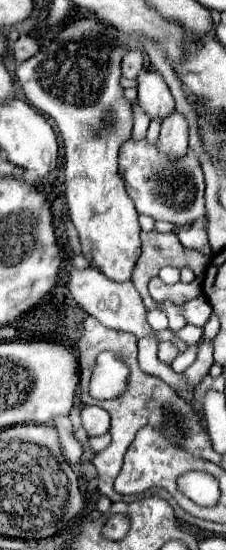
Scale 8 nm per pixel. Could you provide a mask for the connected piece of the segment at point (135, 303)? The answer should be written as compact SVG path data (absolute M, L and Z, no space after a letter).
M75 267L71 269L71 281L69 281L69 291L71 291L71 297L89 313L93 315L95 319L99 319L105 327L111 327L111 329L117 329L117 331L129 331L133 333L135 337L143 339L143 337L155 337L157 341L171 341L178 349L179 352L183 352L187 348L187 344L177 339L169 329L161 331L161 333L155 333L147 319L145 319L145 307L143 307L143 301L135 289L135 285L131 281L125 281L125 283L115 283L111 279L107 279L99 269L85 269L85 271L77 271Z

